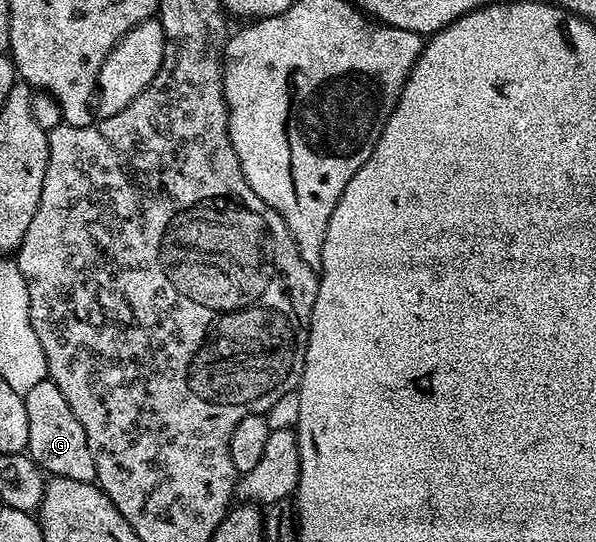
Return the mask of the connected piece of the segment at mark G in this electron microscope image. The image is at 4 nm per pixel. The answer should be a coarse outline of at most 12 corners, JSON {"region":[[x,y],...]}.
{"region":[[47,378],[24,393],[28,456],[94,483],[87,434]]}

